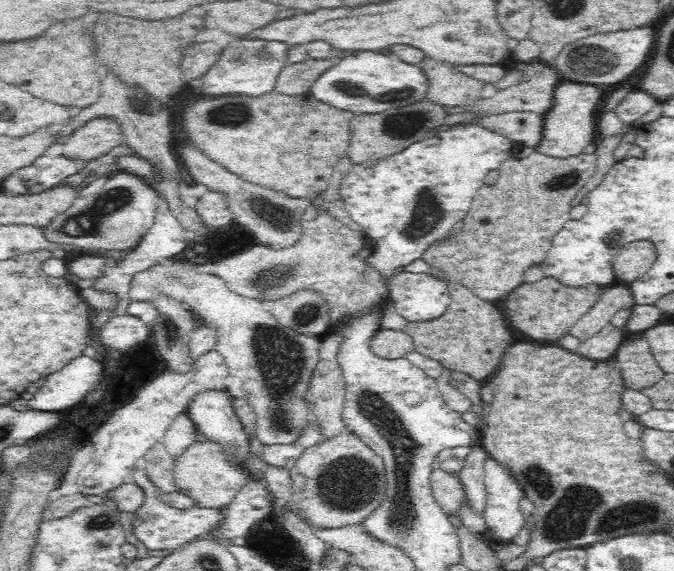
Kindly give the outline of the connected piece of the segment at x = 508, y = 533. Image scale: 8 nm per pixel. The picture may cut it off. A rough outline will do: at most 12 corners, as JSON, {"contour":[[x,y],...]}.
{"contour":[[483,460],[490,535],[516,538],[525,492],[507,469]]}

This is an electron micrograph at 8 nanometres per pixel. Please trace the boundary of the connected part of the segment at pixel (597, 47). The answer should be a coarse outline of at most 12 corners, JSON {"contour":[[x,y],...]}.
{"contour":[[650,28],[564,47],[560,78],[616,84],[646,65]]}

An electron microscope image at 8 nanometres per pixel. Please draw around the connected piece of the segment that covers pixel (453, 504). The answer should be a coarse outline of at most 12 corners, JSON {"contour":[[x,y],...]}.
{"contour":[[436,467],[431,492],[446,519],[461,517],[458,476]]}

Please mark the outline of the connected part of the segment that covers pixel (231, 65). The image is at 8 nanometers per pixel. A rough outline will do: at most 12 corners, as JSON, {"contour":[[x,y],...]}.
{"contour":[[240,40],[222,50],[197,92],[274,90],[292,46]]}

